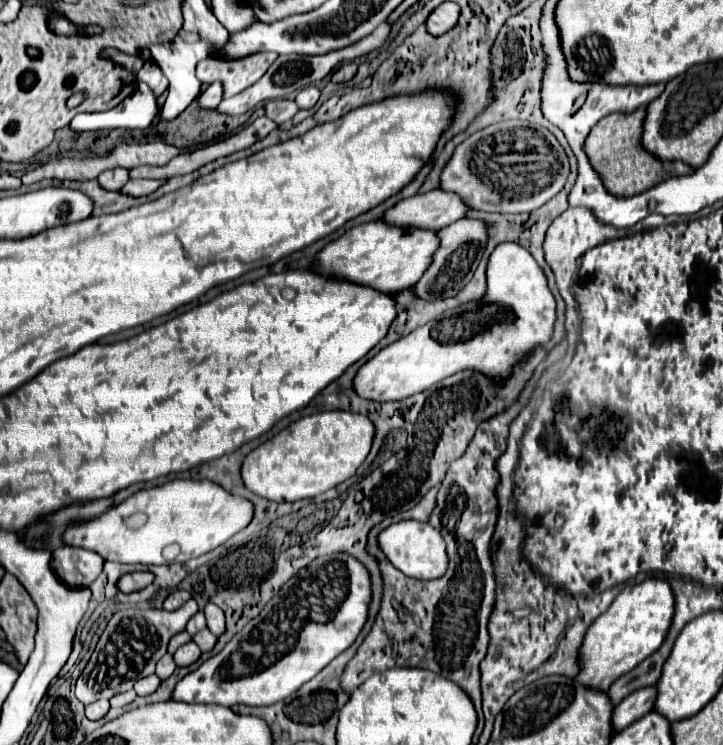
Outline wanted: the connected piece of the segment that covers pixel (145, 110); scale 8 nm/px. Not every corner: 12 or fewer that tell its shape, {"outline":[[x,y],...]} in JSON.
{"outline":[[153,89],[113,109],[79,113],[73,131],[147,129],[159,113]]}

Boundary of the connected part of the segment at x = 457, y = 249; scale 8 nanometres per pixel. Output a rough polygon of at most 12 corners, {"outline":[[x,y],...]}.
{"outline":[[483,221],[437,231],[439,251],[413,285],[423,301],[457,295],[487,243]]}

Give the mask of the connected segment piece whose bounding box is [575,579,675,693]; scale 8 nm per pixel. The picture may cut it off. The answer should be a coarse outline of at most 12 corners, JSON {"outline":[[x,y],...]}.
{"outline":[[663,579],[625,587],[585,633],[577,683],[605,693],[673,619]]}

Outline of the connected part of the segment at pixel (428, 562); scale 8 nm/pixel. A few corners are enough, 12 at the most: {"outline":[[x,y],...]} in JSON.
{"outline":[[405,519],[377,535],[387,559],[415,579],[447,571],[443,535]]}

